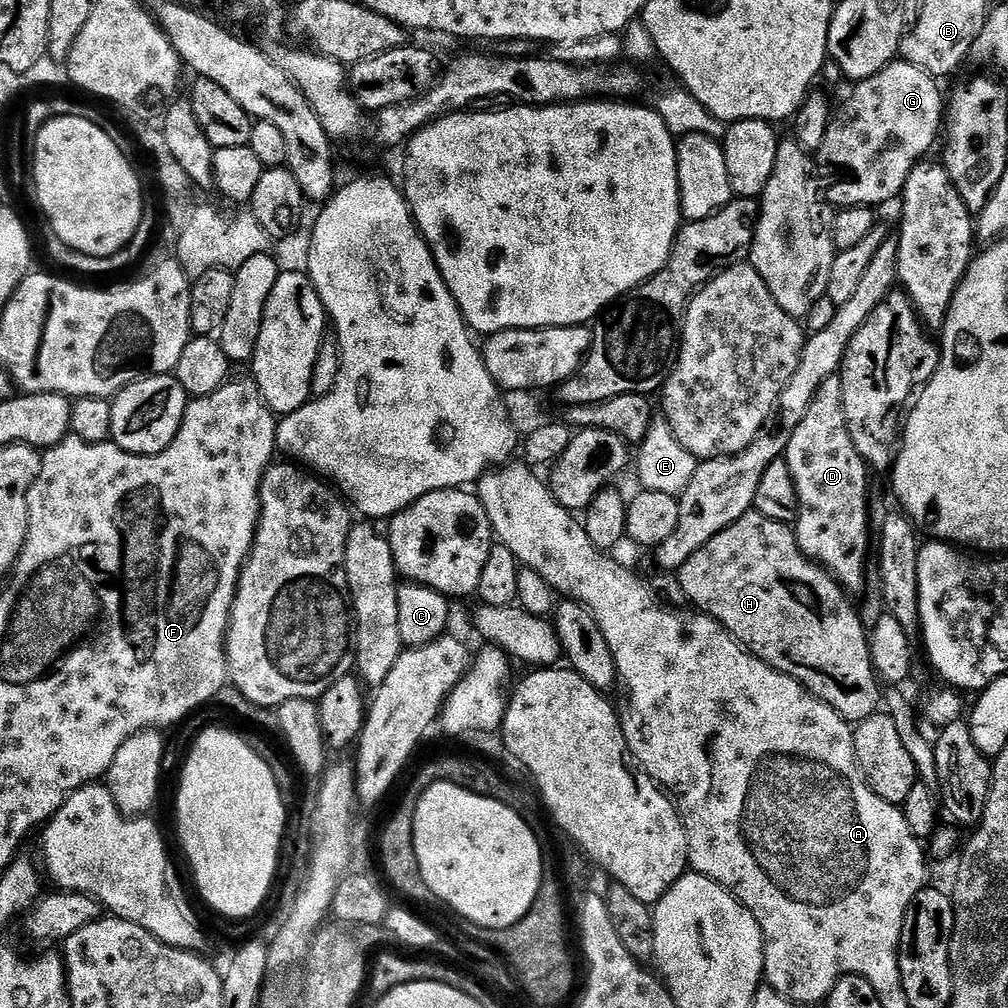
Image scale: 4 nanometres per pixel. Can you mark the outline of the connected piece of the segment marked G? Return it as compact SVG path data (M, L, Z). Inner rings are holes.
M900 58L853 87L856 89L849 94L848 101L840 109L835 109L825 138L822 139L821 148L814 156L815 167L826 185L822 195L829 205L837 209L877 206L876 204L884 204L887 200L895 201L903 193L910 170L931 153L928 151L935 144L937 147L938 137L942 132L946 100L945 97L940 97L940 88L936 84L939 84L937 77L932 76L926 69L920 69Z

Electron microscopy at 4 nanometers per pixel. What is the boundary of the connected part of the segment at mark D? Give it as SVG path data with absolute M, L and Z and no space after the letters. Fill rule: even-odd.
M839 375L826 378L818 386L818 394L806 410L806 418L798 422L790 442L784 448L782 459L788 464L789 474L796 487L796 514L794 531L796 545L809 560L827 570L845 593L860 592L864 588L864 575L868 572L868 476L870 469L858 454L850 438L842 402L842 382Z

